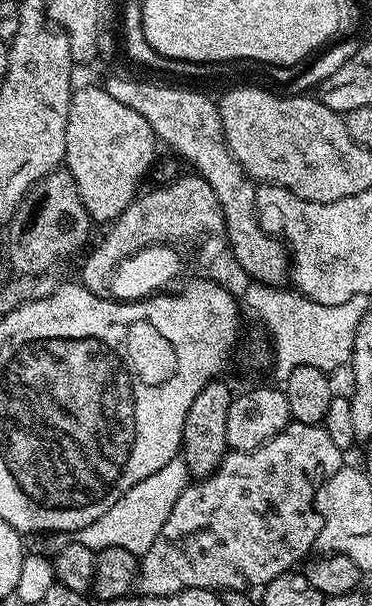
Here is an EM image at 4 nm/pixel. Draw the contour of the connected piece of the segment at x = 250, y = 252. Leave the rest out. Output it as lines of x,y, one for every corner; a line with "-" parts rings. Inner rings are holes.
123,76
109,77
103,82
103,87
107,93
113,94
113,98
117,98
117,102
137,110
137,114
149,122
156,137
162,143
164,140
181,159
188,160
195,167
192,169
205,182
209,182
223,211
230,255
235,255
240,270
247,278
263,284
286,285
289,280
287,246
282,239
268,236
266,230
259,225
259,216
255,213
256,185
225,142
218,103
214,99
211,101
205,93
194,92
191,88
157,86

